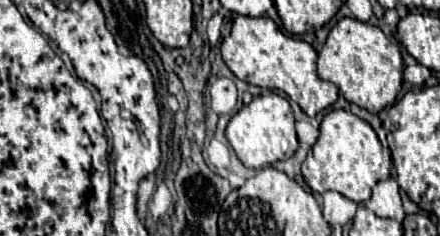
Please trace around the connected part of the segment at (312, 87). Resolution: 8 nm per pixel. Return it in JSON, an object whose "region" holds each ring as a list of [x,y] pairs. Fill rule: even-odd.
{"region":[[[243,17],[233,21],[229,37],[221,43],[221,55],[227,67],[245,83],[259,85],[265,89],[283,91],[289,99],[299,103],[299,107],[315,117],[317,113],[329,109],[337,97],[339,89],[317,77],[317,51],[303,39],[285,35],[271,17]]]}

